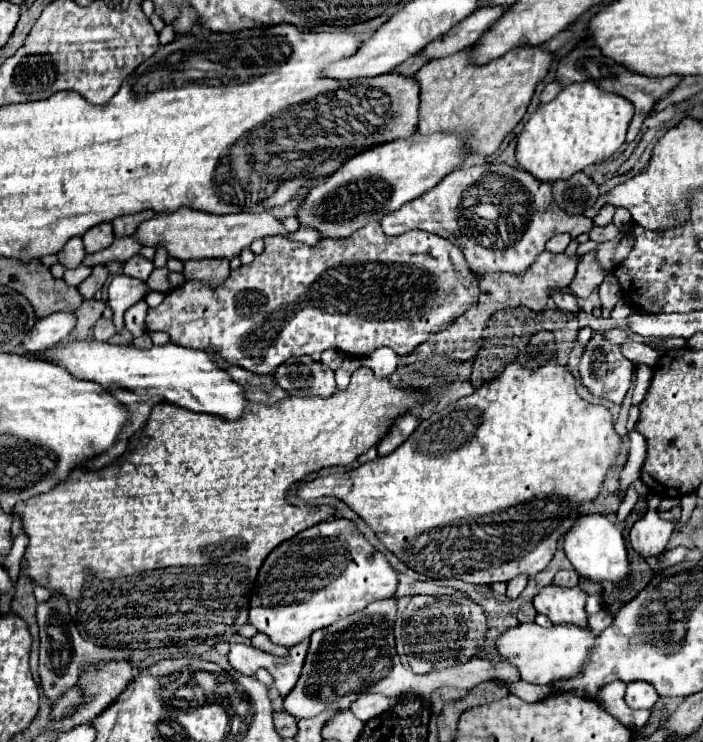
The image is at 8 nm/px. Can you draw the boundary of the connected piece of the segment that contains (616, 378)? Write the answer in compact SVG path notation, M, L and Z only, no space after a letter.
M594 332L590 342L584 348L584 356L580 360L580 376L582 384L588 386L590 392L596 396L604 396L616 404L622 404L622 398L626 396L628 388L632 386L632 376L634 376L634 364L622 354L622 348L612 344L604 332Z

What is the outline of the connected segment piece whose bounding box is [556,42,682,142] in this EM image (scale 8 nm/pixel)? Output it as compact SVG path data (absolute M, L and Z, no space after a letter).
M584 42L584 44L576 46L568 56L564 56L564 58L558 62L556 80L562 82L564 86L574 84L574 82L594 82L600 90L612 92L612 94L618 94L618 96L630 100L630 102L634 104L636 112L634 112L634 118L632 118L632 122L630 122L626 142L632 142L632 140L636 138L636 134L640 132L644 120L652 114L652 110L654 110L654 106L658 104L658 100L660 100L662 96L666 96L668 92L672 92L672 90L680 84L682 76L676 76L676 74L674 74L674 76L666 76L666 78L648 78L648 76L642 76L642 74L638 74L638 72L628 70L628 68L622 66L622 64L612 62L608 56L602 54L602 50L600 50L598 46L594 46L594 44L590 44L590 42Z

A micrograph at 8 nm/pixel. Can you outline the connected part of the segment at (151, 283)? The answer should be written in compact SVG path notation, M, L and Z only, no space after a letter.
M164 266L164 268L156 268L152 274L150 274L150 278L146 280L146 284L148 284L148 288L150 290L158 290L158 292L168 292L170 288L168 288L168 268Z

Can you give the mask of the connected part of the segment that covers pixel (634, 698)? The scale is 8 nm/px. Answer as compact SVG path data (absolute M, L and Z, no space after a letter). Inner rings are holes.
M630 682L626 686L626 696L624 696L626 704L630 708L646 708L650 710L656 700L658 700L658 692L654 692L654 688L646 682Z

